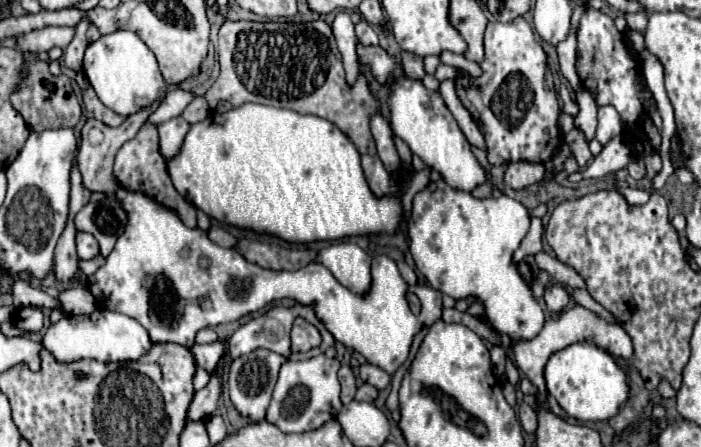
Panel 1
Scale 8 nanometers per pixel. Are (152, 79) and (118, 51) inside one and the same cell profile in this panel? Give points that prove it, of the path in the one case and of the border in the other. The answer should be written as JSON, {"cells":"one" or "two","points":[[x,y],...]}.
{"cells":"one","points":[[135,65]]}

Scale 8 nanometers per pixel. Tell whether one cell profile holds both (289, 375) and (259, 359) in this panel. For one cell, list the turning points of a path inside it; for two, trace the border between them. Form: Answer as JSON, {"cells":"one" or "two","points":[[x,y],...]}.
{"cells":"two","points":[[265,421],[265,417],[272,399],[272,394],[276,382],[279,378],[281,367],[287,362],[287,359]]}

